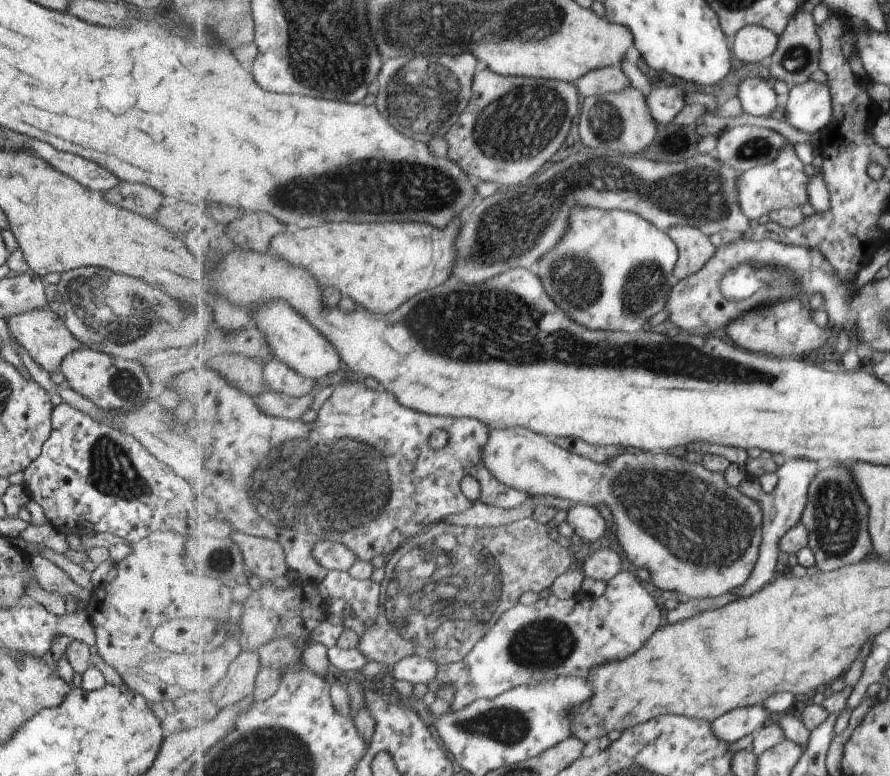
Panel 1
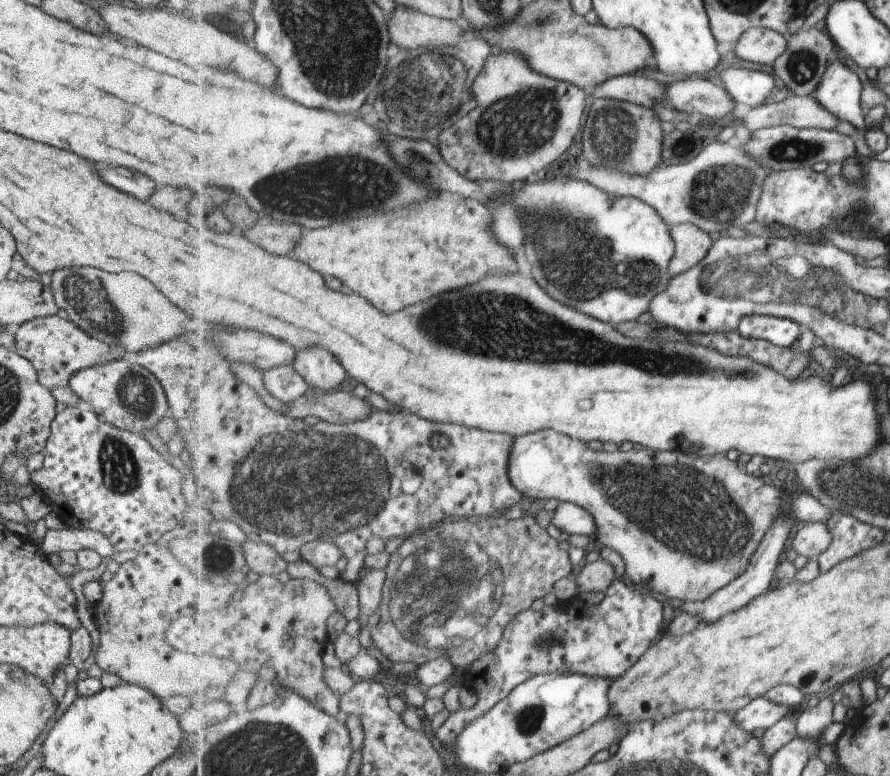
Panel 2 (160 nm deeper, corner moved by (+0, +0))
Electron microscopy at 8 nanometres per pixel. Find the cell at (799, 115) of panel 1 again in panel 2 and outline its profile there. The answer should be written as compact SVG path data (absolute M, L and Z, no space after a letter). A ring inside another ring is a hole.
M842 54L828 64L824 79L815 94L841 122L849 122L855 128L864 129L864 110L859 108L859 76L853 72L853 64Z

